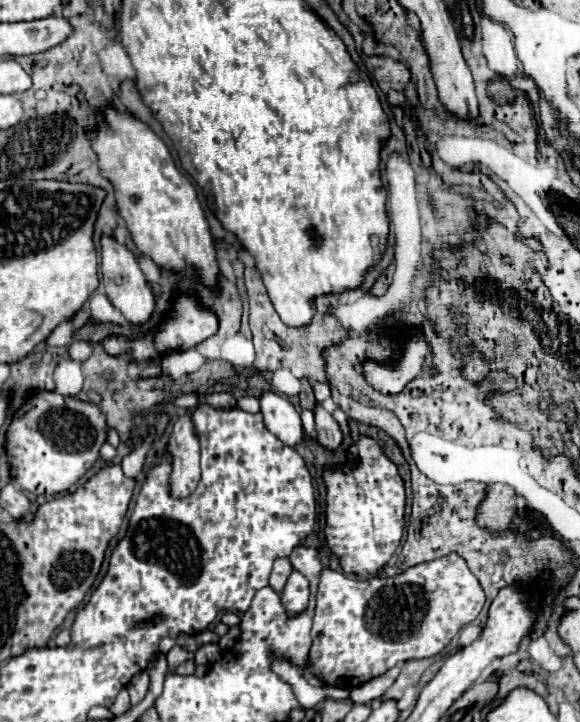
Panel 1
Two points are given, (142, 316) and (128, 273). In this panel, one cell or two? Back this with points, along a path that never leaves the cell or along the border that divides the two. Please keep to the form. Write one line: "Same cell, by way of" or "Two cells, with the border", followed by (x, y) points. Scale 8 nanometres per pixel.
Same cell, by way of (137, 294)

